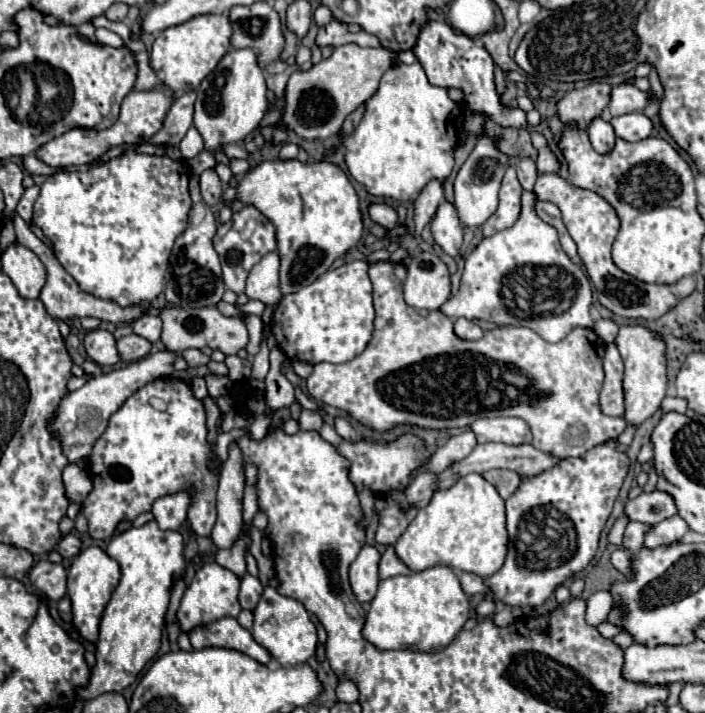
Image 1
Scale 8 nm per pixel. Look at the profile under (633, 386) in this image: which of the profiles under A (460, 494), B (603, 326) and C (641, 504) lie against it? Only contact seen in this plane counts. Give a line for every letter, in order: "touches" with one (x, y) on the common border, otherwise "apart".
A: apart
B: touches (615, 335)
C: apart

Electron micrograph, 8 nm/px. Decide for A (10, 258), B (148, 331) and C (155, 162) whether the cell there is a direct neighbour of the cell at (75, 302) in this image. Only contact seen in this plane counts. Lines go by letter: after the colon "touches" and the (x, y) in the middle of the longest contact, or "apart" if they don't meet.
A: touches (40, 261)
B: touches (138, 317)
C: touches (91, 293)

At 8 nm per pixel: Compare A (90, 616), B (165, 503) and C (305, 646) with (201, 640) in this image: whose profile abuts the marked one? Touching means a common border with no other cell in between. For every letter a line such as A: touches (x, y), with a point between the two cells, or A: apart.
A: apart
B: apart
C: touches (261, 645)

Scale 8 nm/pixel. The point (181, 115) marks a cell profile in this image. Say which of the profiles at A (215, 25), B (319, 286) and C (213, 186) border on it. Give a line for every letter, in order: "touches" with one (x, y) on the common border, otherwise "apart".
A: touches (184, 91)
B: apart
C: apart

